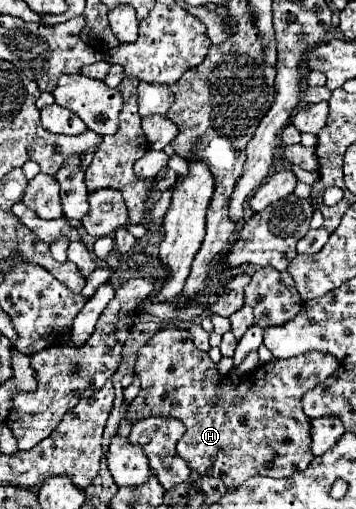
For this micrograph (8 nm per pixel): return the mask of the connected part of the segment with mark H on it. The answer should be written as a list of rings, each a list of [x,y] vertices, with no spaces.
[[[164,327],[138,351],[136,373],[140,375],[142,387],[138,397],[128,405],[126,419],[136,423],[138,419],[154,415],[182,421],[186,431],[176,445],[176,453],[192,471],[198,475],[218,477],[228,489],[240,487],[254,475],[290,477],[296,471],[304,471],[314,459],[310,451],[310,417],[302,411],[302,395],[330,377],[336,369],[338,361],[334,355],[310,351],[290,359],[272,359],[246,373],[244,379],[238,379],[238,383],[232,383],[230,375],[222,375],[206,351],[198,351],[198,347],[194,347],[186,329]]]

